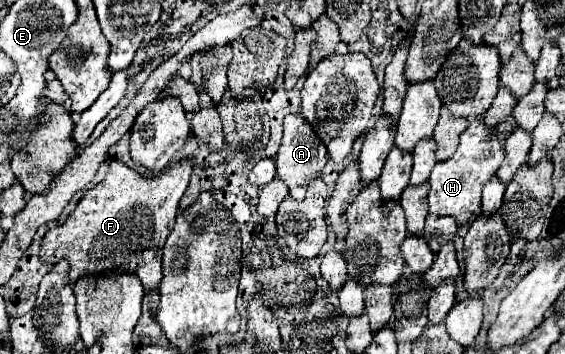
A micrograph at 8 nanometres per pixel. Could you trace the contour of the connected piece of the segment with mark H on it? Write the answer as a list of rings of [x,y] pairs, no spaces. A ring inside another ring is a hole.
[[[481,119],[469,123],[467,131],[461,133],[461,143],[453,157],[443,163],[437,163],[429,177],[429,213],[435,215],[451,215],[459,225],[467,225],[481,207],[481,189],[491,177],[495,177],[497,169],[503,163],[501,143],[491,139],[491,131],[485,127]]]

